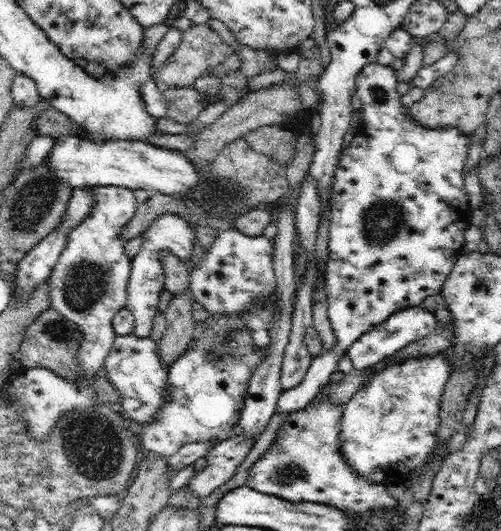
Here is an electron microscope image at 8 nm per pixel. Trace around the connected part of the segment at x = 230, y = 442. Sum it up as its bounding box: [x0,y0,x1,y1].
[188,432,256,498]

